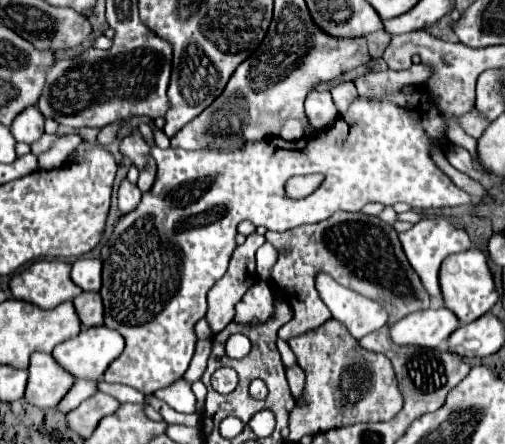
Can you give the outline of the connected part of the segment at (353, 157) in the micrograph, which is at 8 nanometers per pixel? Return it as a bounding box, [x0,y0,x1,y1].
[101,88,471,394]

